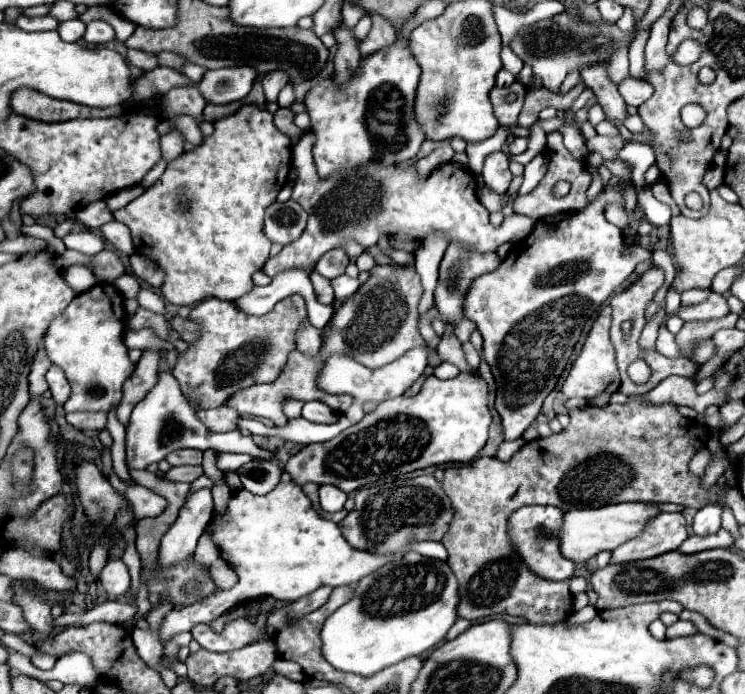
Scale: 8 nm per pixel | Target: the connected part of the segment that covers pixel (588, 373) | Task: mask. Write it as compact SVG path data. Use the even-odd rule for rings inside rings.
M610 306L602 308L598 320L594 322L588 338L586 338L586 344L580 352L580 356L576 358L564 386L562 386L562 394L566 398L574 398L574 396L580 396L580 398L594 398L598 396L600 392L606 392L606 390L614 390L614 386L618 384L618 368L616 368L616 358L614 358L614 346L610 342Z

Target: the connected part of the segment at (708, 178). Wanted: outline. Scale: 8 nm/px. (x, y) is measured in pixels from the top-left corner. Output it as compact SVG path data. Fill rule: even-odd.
M713 165L711 166L707 171L704 178L703 178L703 184L709 189L715 189L717 188L720 184L723 183L724 180L724 168L719 167L719 166Z

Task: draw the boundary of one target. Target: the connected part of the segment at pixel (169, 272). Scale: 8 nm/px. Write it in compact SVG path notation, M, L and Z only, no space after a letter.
M244 104L236 114L214 122L214 132L200 146L196 146L190 152L182 152L178 158L174 158L166 166L160 180L156 184L152 184L142 196L138 196L128 206L114 212L114 220L122 222L122 224L126 224L130 228L132 242L134 242L134 252L144 256L144 258L150 258L152 262L156 262L164 270L166 278L164 278L164 282L160 286L160 292L168 302L172 302L176 306L192 306L192 304L208 300L208 298L220 298L220 300L230 300L232 302L232 300L240 298L240 296L244 296L244 292L248 292L254 286L252 284L252 274L264 266L264 262L268 260L268 254L270 254L270 246L272 246L268 242L268 238L262 234L264 210L268 208L270 202L276 200L276 194L286 186L286 174L290 172L290 164L292 164L290 158L292 158L292 140L274 126L272 114L268 110L260 110L254 104Z

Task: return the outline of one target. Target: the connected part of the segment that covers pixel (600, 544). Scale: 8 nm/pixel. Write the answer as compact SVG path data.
M622 502L622 504L610 504L610 506L602 506L602 508L570 510L564 514L560 550L570 560L586 562L602 550L614 550L620 544L640 536L644 526L648 524L648 520L652 520L658 514L660 514L658 504L650 504L650 502Z

